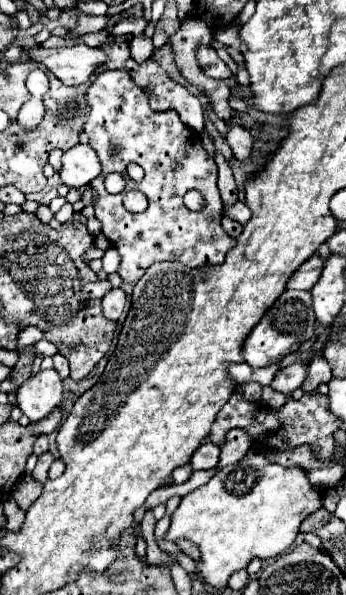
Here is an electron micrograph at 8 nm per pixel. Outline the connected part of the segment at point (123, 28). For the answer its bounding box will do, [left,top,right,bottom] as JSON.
[111,17,148,36]

